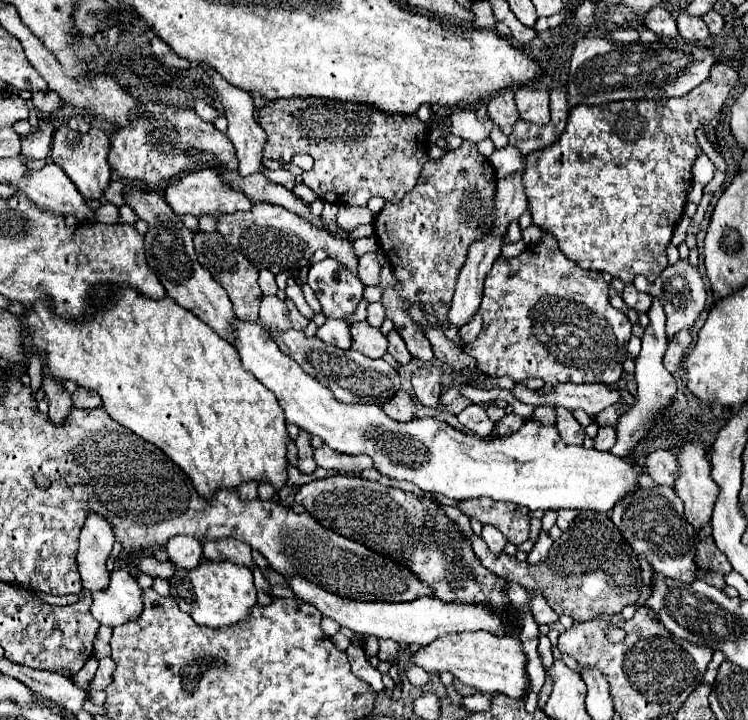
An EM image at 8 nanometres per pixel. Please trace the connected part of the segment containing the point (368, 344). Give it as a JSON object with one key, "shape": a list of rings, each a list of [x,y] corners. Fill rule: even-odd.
{"shape":[[[366,321],[352,323],[350,333],[352,333],[352,349],[360,351],[362,355],[378,359],[386,353],[388,339],[380,333],[380,329],[370,327]]]}

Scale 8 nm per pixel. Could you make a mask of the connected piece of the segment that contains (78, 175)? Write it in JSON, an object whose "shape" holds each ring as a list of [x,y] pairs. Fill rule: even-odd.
{"shape":[[[62,125],[54,137],[52,137],[52,155],[50,159],[72,179],[76,189],[86,199],[100,199],[104,195],[104,189],[110,183],[110,165],[108,165],[108,151],[110,151],[110,139],[106,133],[98,127],[92,127],[86,135],[80,135],[66,125]]]}

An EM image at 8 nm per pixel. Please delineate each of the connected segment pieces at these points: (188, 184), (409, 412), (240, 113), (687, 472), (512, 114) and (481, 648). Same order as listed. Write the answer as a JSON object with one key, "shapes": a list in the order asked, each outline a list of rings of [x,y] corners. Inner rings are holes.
{"shapes":[[[[198,169],[198,171],[192,171],[192,173],[180,177],[180,179],[174,179],[166,187],[164,197],[170,203],[170,207],[174,209],[174,213],[178,213],[178,215],[194,215],[194,217],[248,211],[252,207],[250,199],[244,193],[234,191],[226,183],[222,183],[222,179],[218,177],[218,173],[214,169]]],[[[398,391],[382,409],[394,421],[412,421],[414,411],[416,411],[416,403],[406,391]]],[[[210,69],[210,77],[212,77],[212,83],[214,83],[214,87],[216,87],[216,91],[218,91],[218,97],[220,97],[220,101],[222,101],[222,105],[224,105],[224,115],[226,115],[226,119],[228,119],[228,131],[226,131],[226,135],[230,137],[230,141],[234,143],[234,147],[236,147],[236,153],[238,153],[238,173],[242,175],[242,177],[246,177],[246,175],[252,175],[252,173],[260,173],[262,171],[262,145],[266,143],[266,133],[264,133],[264,129],[260,129],[260,125],[254,121],[254,115],[252,115],[252,111],[254,111],[254,103],[252,103],[252,97],[250,97],[250,93],[248,91],[242,91],[242,89],[238,89],[238,87],[234,87],[234,85],[230,85],[226,79],[222,79],[214,69]]],[[[684,443],[676,451],[680,477],[676,479],[676,495],[684,501],[684,515],[698,531],[710,523],[716,497],[720,493],[710,477],[710,461],[702,443]]],[[[506,89],[500,91],[496,97],[488,101],[488,115],[490,119],[498,125],[514,125],[518,121],[518,111],[516,111],[516,101],[514,101],[514,91]]],[[[486,631],[474,633],[452,633],[450,637],[440,637],[426,647],[412,653],[410,661],[428,673],[450,671],[454,679],[470,685],[482,693],[502,693],[514,699],[524,699],[530,693],[530,677],[526,673],[526,653],[522,641],[514,635],[496,637]]]]}

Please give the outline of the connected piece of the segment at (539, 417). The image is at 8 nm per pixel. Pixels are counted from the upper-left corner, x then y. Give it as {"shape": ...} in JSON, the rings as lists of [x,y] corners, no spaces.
{"shape":[[[540,405],[534,409],[534,415],[530,417],[532,421],[542,421],[544,425],[552,425],[556,421],[556,411],[548,405]]]}

